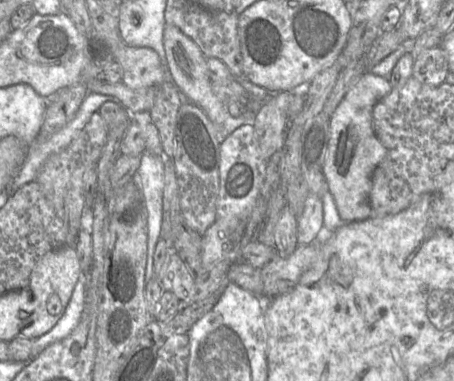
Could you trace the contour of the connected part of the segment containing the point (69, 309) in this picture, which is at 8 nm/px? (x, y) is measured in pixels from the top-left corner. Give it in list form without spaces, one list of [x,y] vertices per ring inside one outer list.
[[[81,273],[61,318],[50,331],[33,340],[32,358],[49,345],[67,337],[76,328],[84,308],[85,296],[86,274]]]

